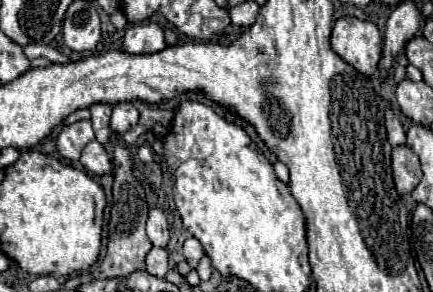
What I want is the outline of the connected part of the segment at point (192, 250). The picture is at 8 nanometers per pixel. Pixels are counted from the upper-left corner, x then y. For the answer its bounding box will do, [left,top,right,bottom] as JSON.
[183,237,205,269]

